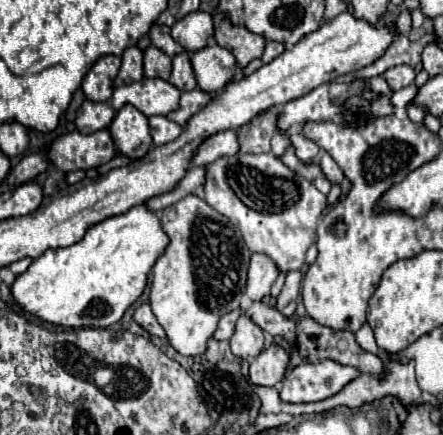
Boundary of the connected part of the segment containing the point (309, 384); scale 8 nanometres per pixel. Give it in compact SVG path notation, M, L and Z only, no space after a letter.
M334 361L302 363L284 377L280 399L286 403L312 403L336 395L346 383L358 377L360 371Z

